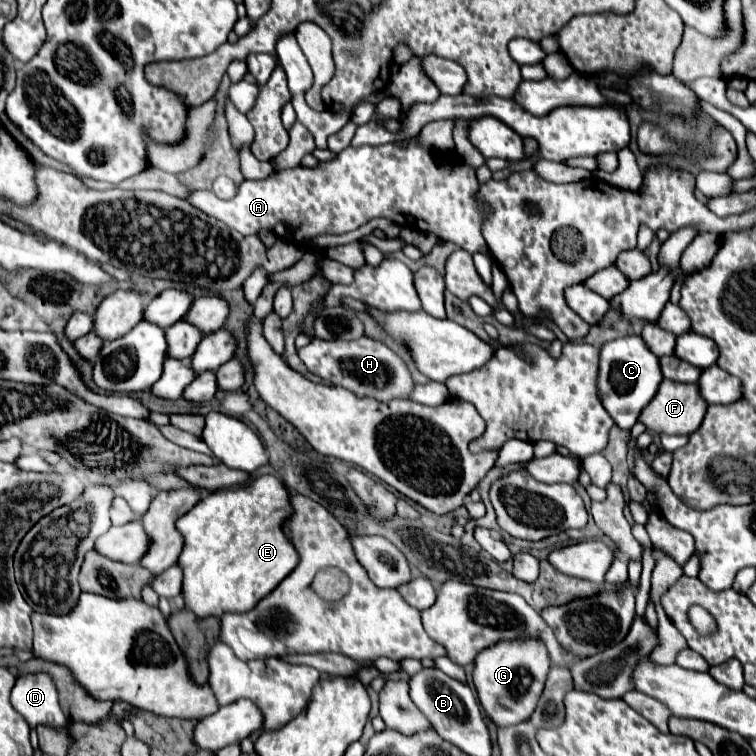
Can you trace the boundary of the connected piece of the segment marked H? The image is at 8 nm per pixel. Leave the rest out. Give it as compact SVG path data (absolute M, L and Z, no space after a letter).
M368 336L350 342L312 338L312 342L298 350L298 354L312 374L328 380L334 386L350 390L360 398L374 398L380 402L390 402L394 398L406 400L414 390L414 380L410 376L406 362L402 362L402 358L396 352L392 352L384 342Z

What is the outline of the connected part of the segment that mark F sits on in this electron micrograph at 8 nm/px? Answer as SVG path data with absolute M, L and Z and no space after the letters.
M662 380L654 400L642 410L642 416L638 416L638 422L642 422L648 432L656 432L656 434L692 434L702 424L706 408L708 404L700 398L696 384Z

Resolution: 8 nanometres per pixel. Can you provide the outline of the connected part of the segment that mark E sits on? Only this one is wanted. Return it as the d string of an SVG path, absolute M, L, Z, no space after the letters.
M260 476L248 486L216 490L206 494L190 512L186 512L178 520L178 532L182 532L184 548L178 558L178 566L182 568L182 596L186 608L194 612L200 620L206 616L222 618L226 612L248 612L258 600L266 598L298 564L298 554L290 540L282 532L282 520L290 516L286 486L274 476Z

